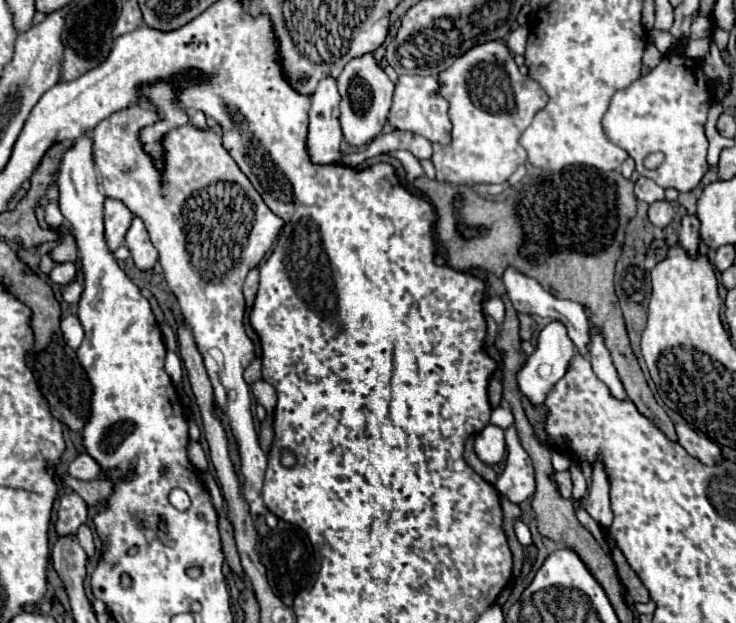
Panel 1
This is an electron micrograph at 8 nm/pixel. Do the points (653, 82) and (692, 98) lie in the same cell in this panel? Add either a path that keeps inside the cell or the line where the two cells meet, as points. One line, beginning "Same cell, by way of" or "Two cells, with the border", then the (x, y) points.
Same cell, by way of (669, 82)

